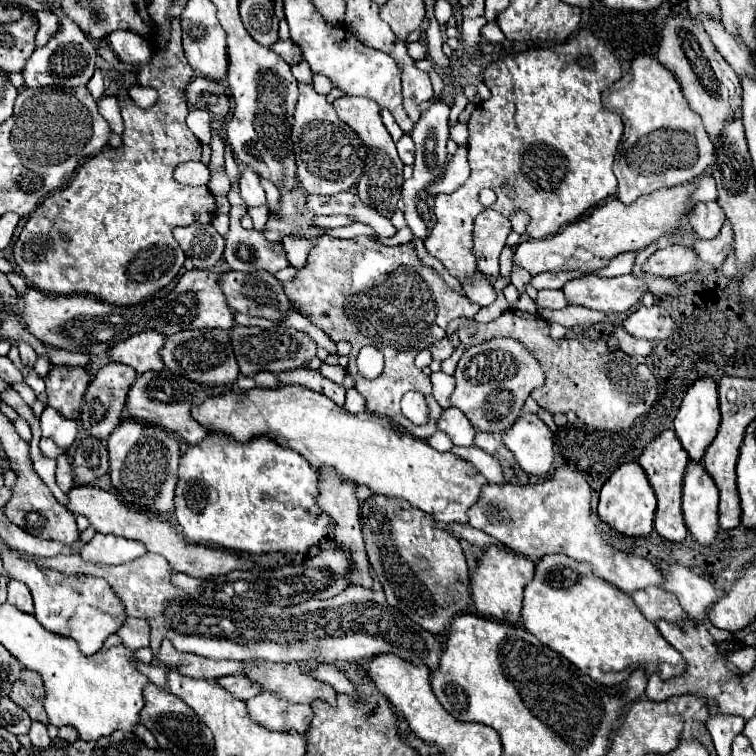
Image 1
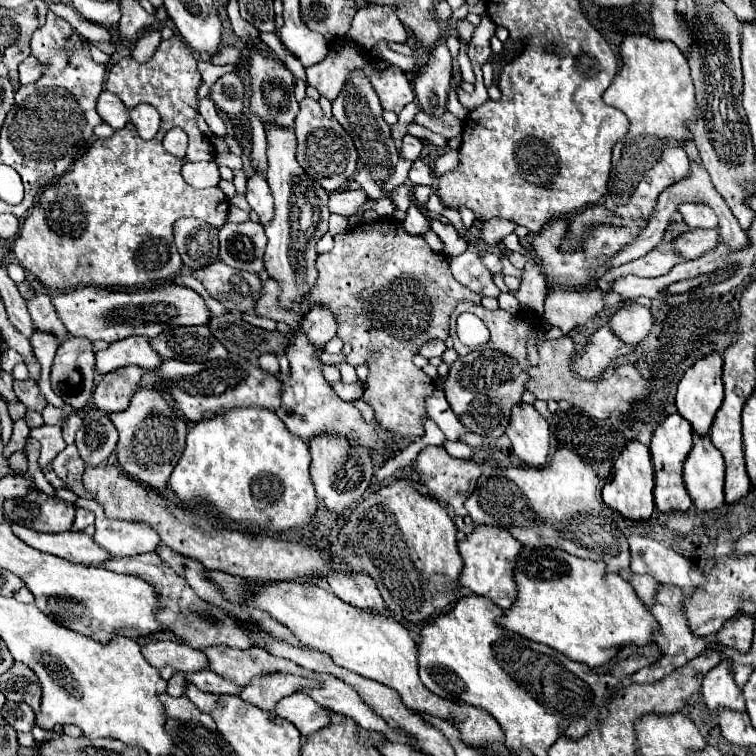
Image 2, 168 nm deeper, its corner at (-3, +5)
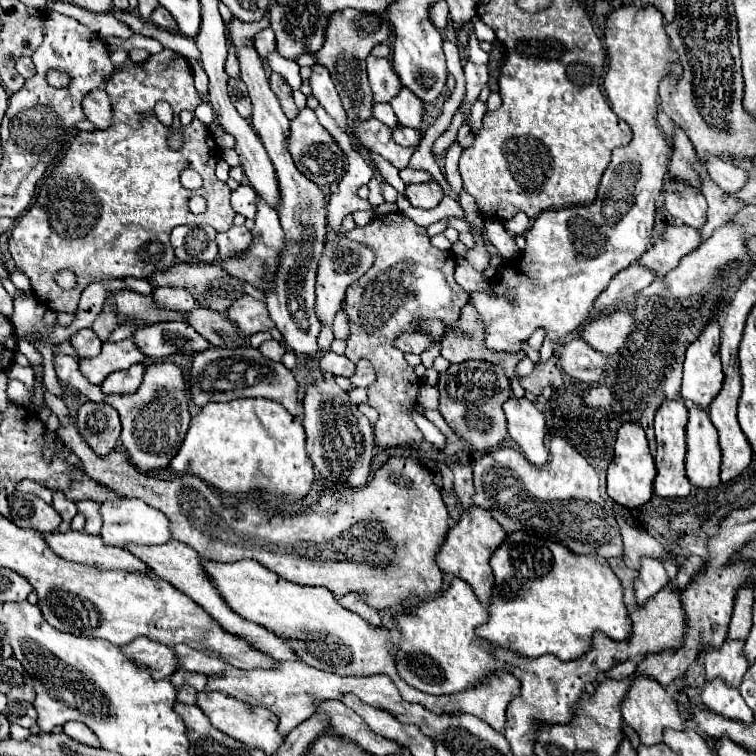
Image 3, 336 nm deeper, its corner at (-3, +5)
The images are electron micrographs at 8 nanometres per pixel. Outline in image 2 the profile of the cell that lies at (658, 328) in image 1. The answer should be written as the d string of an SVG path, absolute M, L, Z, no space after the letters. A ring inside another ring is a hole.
M627 303L611 317L609 325L613 327L619 339L629 345L637 345L649 335L653 321L655 319L649 307L643 307L639 303Z

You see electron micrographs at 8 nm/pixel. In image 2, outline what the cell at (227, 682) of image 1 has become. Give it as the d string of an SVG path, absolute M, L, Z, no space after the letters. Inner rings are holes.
M197 671L197 673L189 673L187 681L193 681L197 689L207 691L207 693L227 693L227 695L239 695L241 693L241 685L227 681L223 677L219 677L213 671Z

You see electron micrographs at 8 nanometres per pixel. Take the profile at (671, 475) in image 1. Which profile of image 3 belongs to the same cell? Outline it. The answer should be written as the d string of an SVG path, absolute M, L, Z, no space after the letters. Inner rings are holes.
M665 399L655 413L655 435L657 435L657 455L655 455L655 481L653 491L659 497L687 497L691 483L685 475L685 427L687 427L687 407L683 401Z

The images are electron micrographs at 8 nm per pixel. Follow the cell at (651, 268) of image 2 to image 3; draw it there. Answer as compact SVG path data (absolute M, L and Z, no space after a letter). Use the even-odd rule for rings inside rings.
M633 263L633 267L627 267L625 271L619 271L609 287L595 299L593 309L597 313L603 313L611 307L615 307L617 303L633 297L637 291L645 289L647 285L651 285L655 279L653 271L645 271L645 267L641 267L639 263Z

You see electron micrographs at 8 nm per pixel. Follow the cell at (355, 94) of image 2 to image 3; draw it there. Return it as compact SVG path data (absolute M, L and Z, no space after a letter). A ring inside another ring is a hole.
M341 9L341 11L335 11L333 15L329 15L323 47L315 55L317 55L317 63L327 67L331 73L331 79L333 79L337 93L343 101L343 107L347 111L347 123L349 123L351 133L353 133L353 123L369 119L371 107L373 107L367 73L365 73L365 59L371 53L371 49L375 45L379 45L381 41L387 41L389 35L391 35L391 29L389 29L385 17L381 17L381 15L357 11L357 9Z

